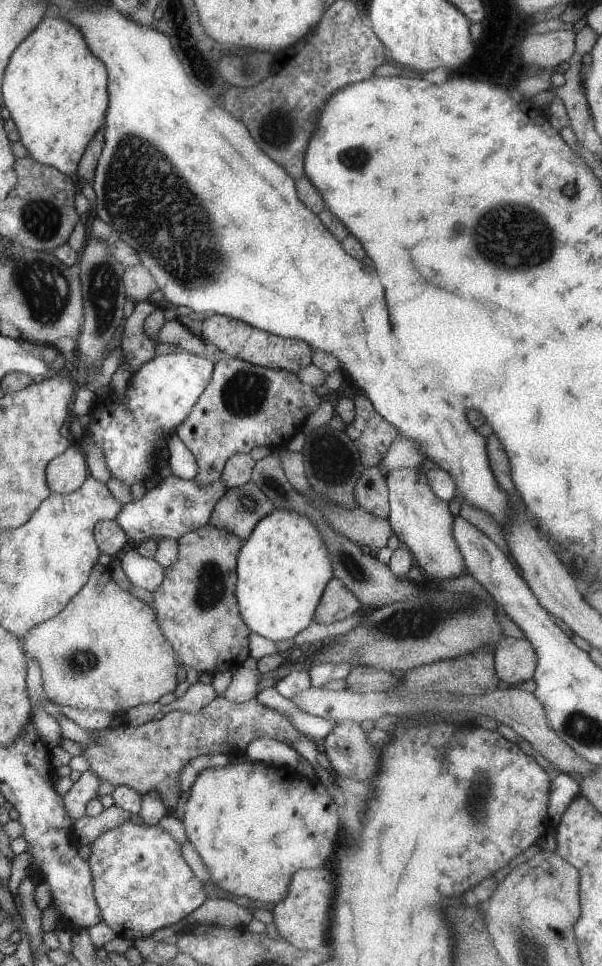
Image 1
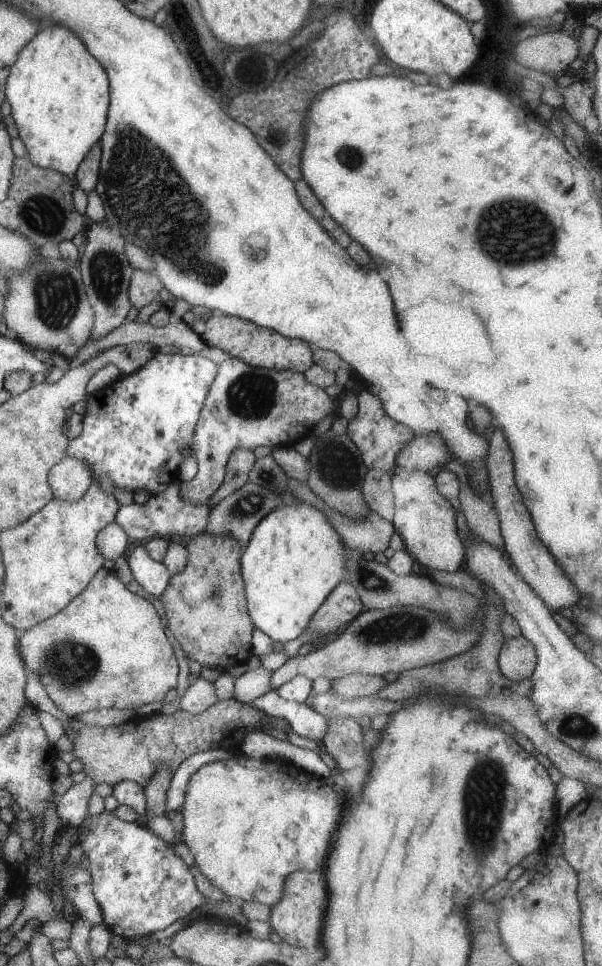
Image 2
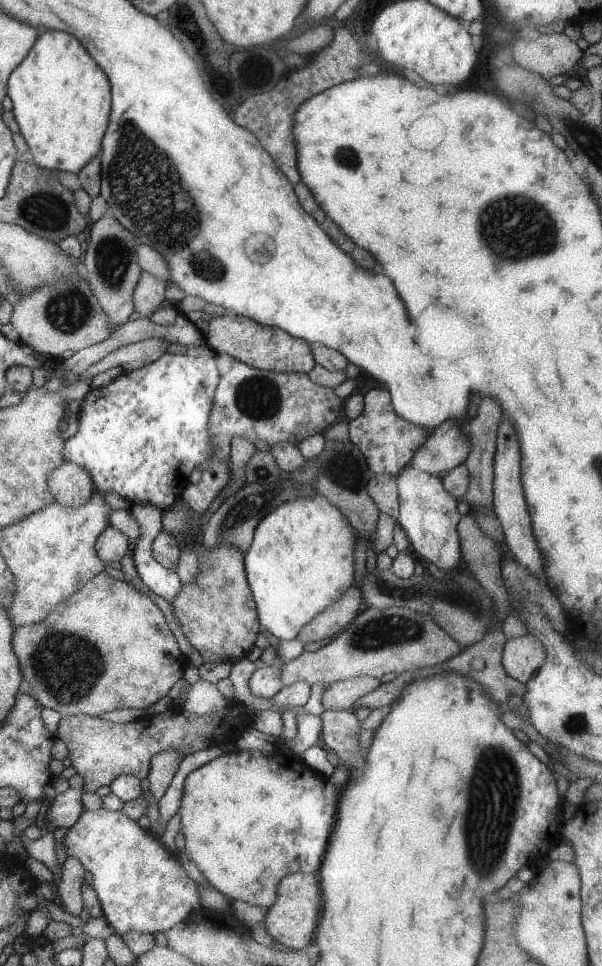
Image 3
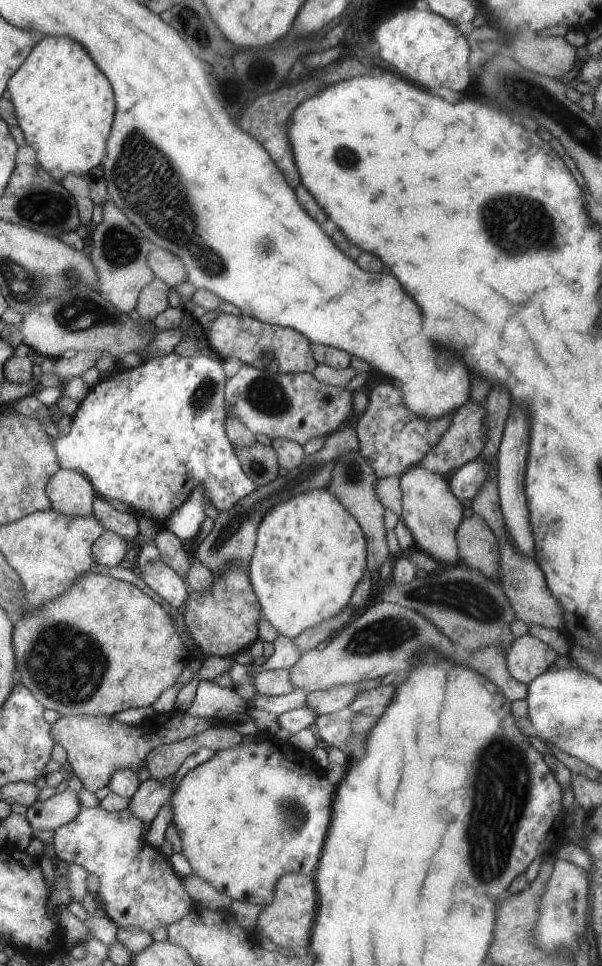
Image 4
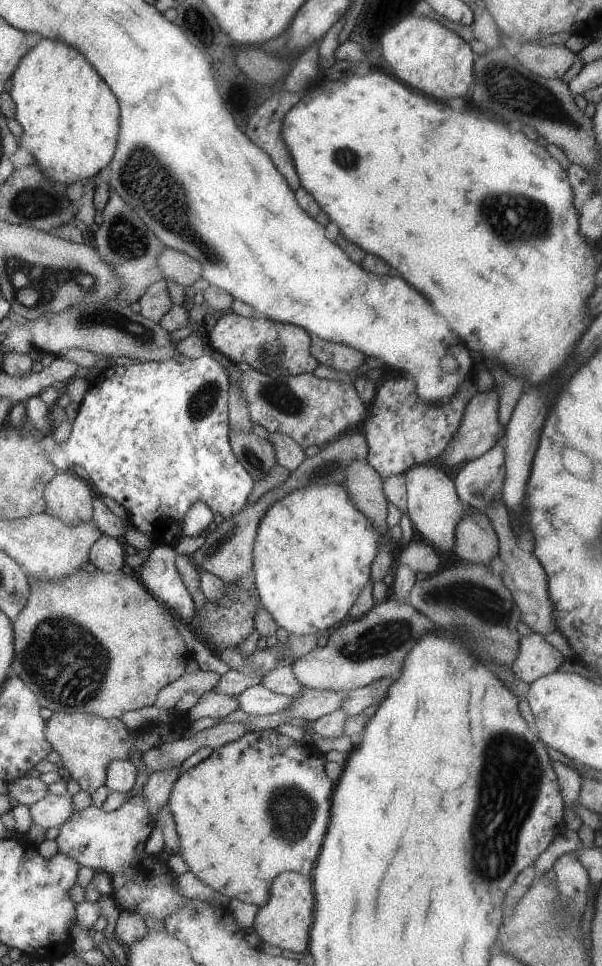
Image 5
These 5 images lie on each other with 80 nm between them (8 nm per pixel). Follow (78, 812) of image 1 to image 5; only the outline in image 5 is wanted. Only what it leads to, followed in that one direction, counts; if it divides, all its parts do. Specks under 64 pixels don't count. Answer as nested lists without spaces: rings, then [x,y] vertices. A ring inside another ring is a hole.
[[[46,794],[37,802],[28,806],[28,811],[33,824],[41,828],[53,828],[62,825],[73,812],[71,797],[63,795]]]

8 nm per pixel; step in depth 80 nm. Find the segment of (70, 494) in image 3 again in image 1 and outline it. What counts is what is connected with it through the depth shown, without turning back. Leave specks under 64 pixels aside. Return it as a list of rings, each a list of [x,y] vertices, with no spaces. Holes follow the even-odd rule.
[[[69,445],[45,467],[45,480],[51,493],[66,495],[87,478],[86,460],[79,445]]]

